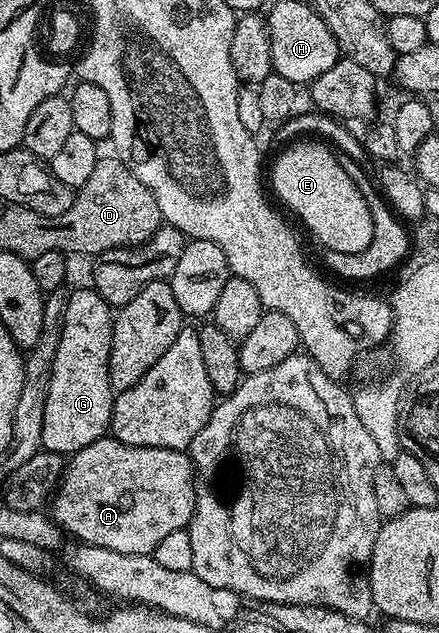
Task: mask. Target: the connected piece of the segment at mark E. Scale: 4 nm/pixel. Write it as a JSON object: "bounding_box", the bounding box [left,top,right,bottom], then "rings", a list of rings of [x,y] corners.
{"bounding_box":[268,138,374,254],"rings":[[[307,138],[305,140],[298,140],[296,143],[283,147],[281,149],[282,153],[279,154],[278,157],[274,160],[274,169],[269,169],[268,172],[268,184],[274,187],[274,192],[279,196],[280,199],[283,200],[284,203],[287,204],[288,207],[291,208],[292,211],[295,212],[296,215],[302,219],[302,224],[307,228],[308,231],[311,232],[312,235],[315,236],[316,239],[319,240],[320,243],[323,244],[323,249],[326,252],[339,252],[340,254],[360,254],[364,250],[368,250],[368,244],[372,242],[372,226],[374,223],[372,222],[372,210],[368,210],[368,202],[364,202],[364,194],[360,194],[360,190],[358,189],[358,180],[355,177],[350,177],[348,173],[346,173],[346,168],[344,165],[338,161],[338,156],[333,152],[332,149],[329,148],[329,143],[323,142],[318,138]]]}

